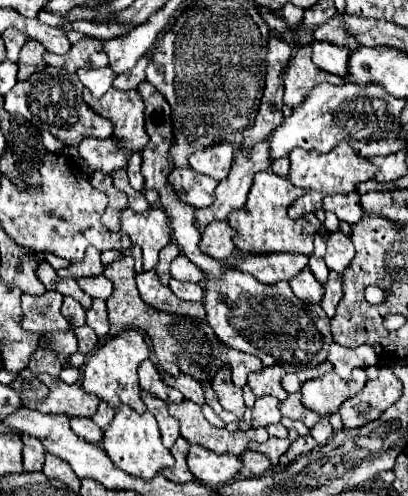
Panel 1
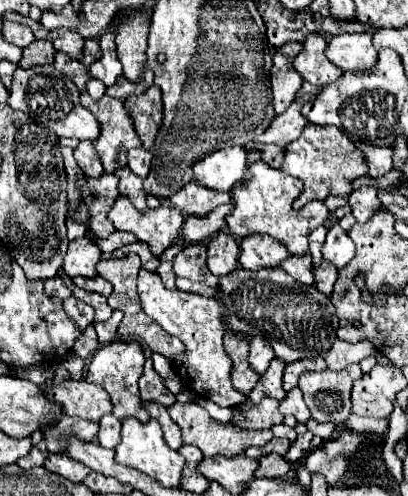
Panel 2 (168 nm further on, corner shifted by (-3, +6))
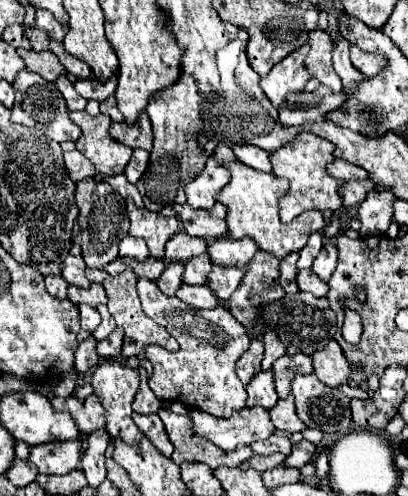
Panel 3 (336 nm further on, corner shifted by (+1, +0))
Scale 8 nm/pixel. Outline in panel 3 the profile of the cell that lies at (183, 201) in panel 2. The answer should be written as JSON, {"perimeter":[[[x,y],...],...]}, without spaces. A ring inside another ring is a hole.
{"perimeter":[[[215,202],[213,208],[209,210],[197,210],[193,206],[185,204],[173,204],[173,210],[177,212],[179,220],[185,226],[185,232],[191,236],[201,236],[201,238],[219,238],[227,234],[225,228],[225,214],[227,208]]]}

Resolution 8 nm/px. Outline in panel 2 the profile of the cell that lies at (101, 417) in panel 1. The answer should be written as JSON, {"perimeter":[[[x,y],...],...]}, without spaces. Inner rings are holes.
{"perimeter":[[[105,414],[99,422],[99,432],[97,432],[97,440],[103,448],[115,448],[121,434],[121,422],[113,416],[113,414]]]}

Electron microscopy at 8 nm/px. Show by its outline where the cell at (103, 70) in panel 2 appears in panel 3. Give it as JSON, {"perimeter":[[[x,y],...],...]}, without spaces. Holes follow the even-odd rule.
{"perimeter":[[[113,74],[109,80],[105,80],[105,82],[99,82],[99,80],[95,80],[95,78],[83,78],[83,80],[77,80],[75,82],[75,90],[83,96],[83,98],[87,98],[87,100],[97,100],[97,102],[101,102],[101,100],[105,100],[105,98],[109,98],[109,96],[113,96],[113,92],[115,92],[115,88],[117,88],[117,74]]]}

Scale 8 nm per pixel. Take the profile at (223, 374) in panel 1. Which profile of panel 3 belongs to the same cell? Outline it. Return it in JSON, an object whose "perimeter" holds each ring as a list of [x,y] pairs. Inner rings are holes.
{"perimeter":[[[251,340],[249,348],[239,356],[235,366],[235,372],[245,386],[253,380],[257,370],[261,370],[261,358],[263,358],[263,344],[259,340]]]}

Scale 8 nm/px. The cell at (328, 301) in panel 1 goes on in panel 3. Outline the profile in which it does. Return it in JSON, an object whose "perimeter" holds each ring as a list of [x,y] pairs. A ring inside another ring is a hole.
{"perimeter":[[[299,270],[299,276],[297,276],[297,284],[301,290],[305,292],[311,292],[313,296],[317,298],[323,298],[327,294],[327,282],[323,282],[313,270]]]}

